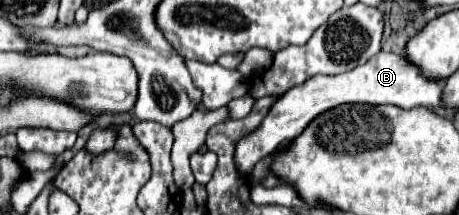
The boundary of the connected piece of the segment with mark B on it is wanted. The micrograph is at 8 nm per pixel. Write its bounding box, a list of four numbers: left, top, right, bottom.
[235,51,443,179]

